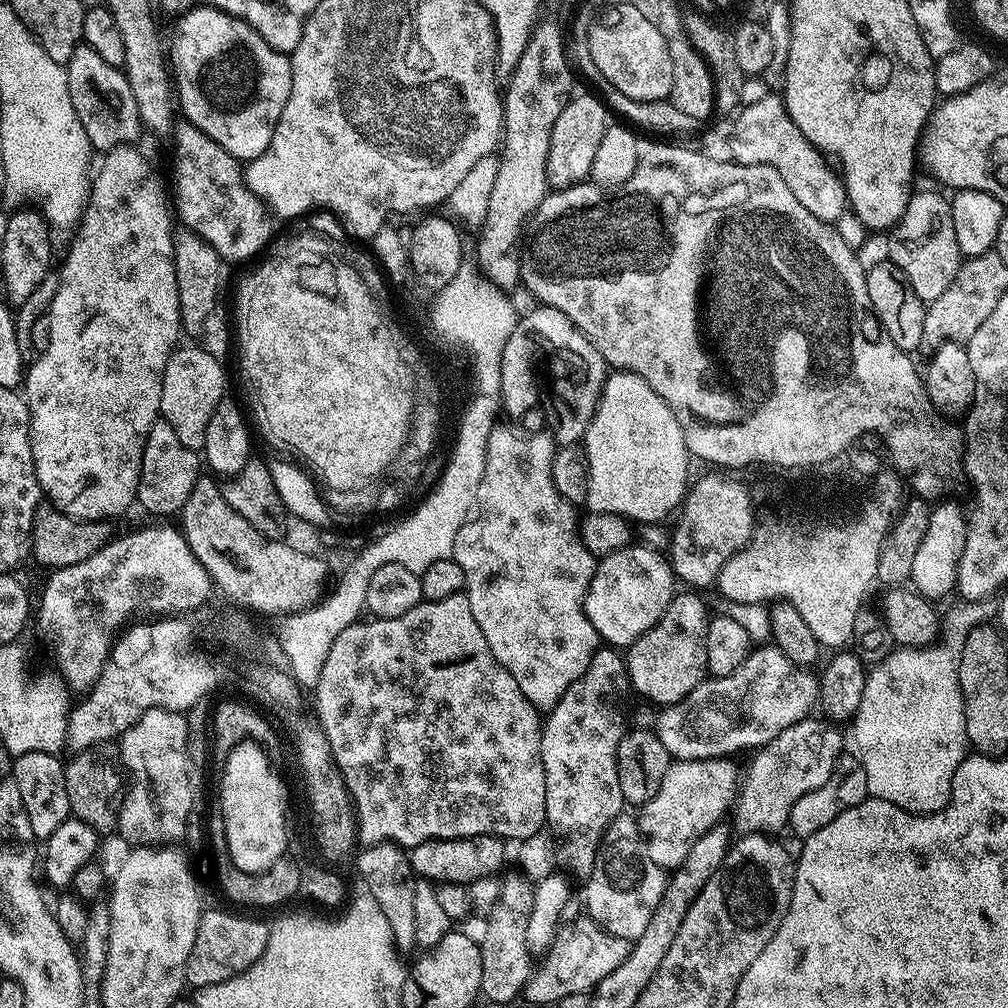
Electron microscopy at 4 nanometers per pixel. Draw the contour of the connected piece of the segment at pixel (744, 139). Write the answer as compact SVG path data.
M769 94L760 102L741 107L735 120L731 125L733 136L728 144L733 154L731 157L739 164L769 165L778 170L783 182L793 191L794 198L810 214L814 214L820 221L834 224L848 207L844 181L836 170L835 174L827 166L827 157L818 147L798 130L783 99L779 95Z

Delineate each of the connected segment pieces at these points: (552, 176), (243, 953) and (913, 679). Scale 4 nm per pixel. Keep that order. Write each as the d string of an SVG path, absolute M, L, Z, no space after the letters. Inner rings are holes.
M573 95L558 114L554 130L550 130L550 152L546 154L546 178L549 189L583 184L591 177L594 153L598 151L598 142L602 142L602 134L610 124L610 119L608 120L607 114L604 113L606 105L603 99L599 95L591 95Z
M202 911L194 946L185 967L187 983L192 984L193 989L205 988L218 982L226 982L239 972L246 971L260 957L262 950L266 950L268 929L267 923L251 920L248 916L235 916L232 912Z
M992 598L965 599L948 613L943 613L935 642L923 648L897 647L883 662L871 665L866 690L862 690L862 702L850 724L852 740L856 743L854 752L866 770L866 786L871 799L894 802L894 806L917 814L942 812L952 801L954 774L970 752L958 666L966 651L966 638L973 630L991 621L988 619L996 612L996 602Z

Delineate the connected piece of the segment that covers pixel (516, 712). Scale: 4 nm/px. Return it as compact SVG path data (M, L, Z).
M461 594L450 598L442 598L441 600L424 600L418 606L414 606L414 610L410 610L398 618L386 618L385 620L372 618L369 621L369 624L357 622L346 626L346 630L342 630L342 634L338 634L338 638L334 638L334 646L330 646L330 650L326 654L322 674L318 678L314 689L316 712L320 715L318 728L324 732L329 740L333 758L336 760L340 772L343 773L345 784L348 786L348 793L351 795L351 802L354 805L355 819L358 821L359 843L367 846L369 844L393 842L405 850L411 850L427 840L461 840L471 836L498 836L508 842L511 842L511 840L519 842L541 832L546 824L546 774L542 766L542 716L538 709L526 698L526 694L522 694L522 690L518 690L518 682L514 682L514 678L510 673L494 658L494 654L486 642L486 634L482 634L482 630L478 630L478 622L474 622L474 614L470 610L467 595Z

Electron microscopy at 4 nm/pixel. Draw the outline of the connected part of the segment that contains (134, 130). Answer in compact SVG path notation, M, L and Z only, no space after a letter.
M83 42L76 46L65 68L71 102L93 149L105 152L136 141L134 139L142 132L142 125L137 114L137 102L123 69L110 66Z

